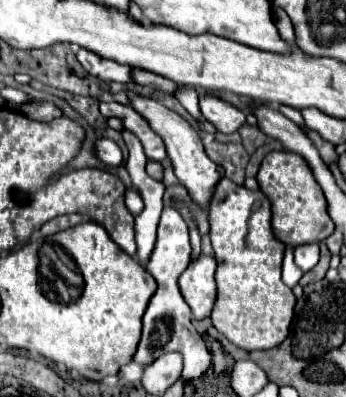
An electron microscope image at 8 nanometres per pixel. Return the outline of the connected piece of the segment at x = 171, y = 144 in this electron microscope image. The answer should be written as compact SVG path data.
M130 94L130 100L132 100L132 106L136 108L136 112L140 112L148 124L152 126L152 130L156 134L160 134L160 138L164 140L166 144L166 152L168 152L168 158L172 160L172 166L174 166L174 174L178 176L180 184L184 184L192 196L192 200L200 206L208 206L210 198L212 198L212 188L218 184L218 180L224 176L224 168L214 164L206 152L204 152L204 146L202 146L202 140L198 136L198 132L182 118L178 116L176 112L164 108L162 104L158 104L156 100L152 98L144 98L144 96L136 96L136 94Z

